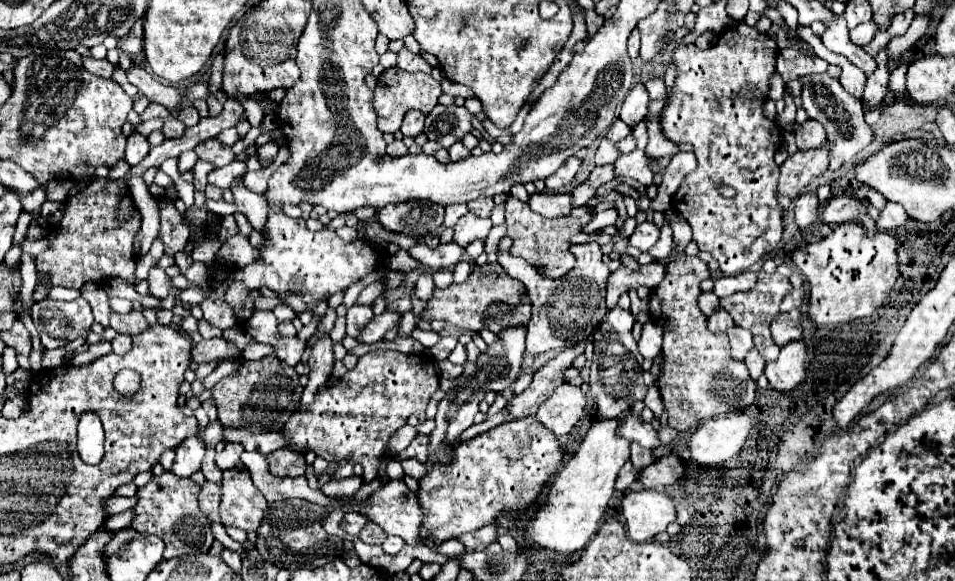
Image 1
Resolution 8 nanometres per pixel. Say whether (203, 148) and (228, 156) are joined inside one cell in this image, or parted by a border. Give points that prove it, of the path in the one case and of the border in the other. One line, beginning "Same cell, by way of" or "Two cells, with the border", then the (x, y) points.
Same cell, by way of (215, 152)

